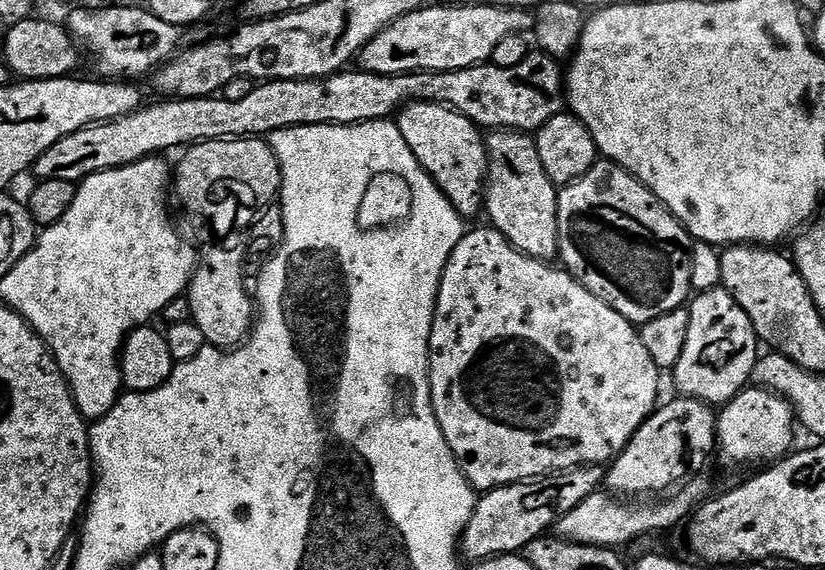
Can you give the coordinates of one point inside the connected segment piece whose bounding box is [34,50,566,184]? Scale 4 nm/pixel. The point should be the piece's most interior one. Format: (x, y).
(522, 98)

